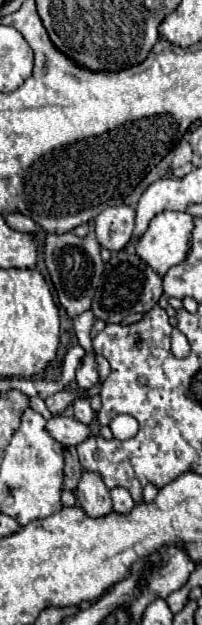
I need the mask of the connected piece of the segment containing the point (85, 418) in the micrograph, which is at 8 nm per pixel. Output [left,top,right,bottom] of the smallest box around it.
[73,398,95,424]

